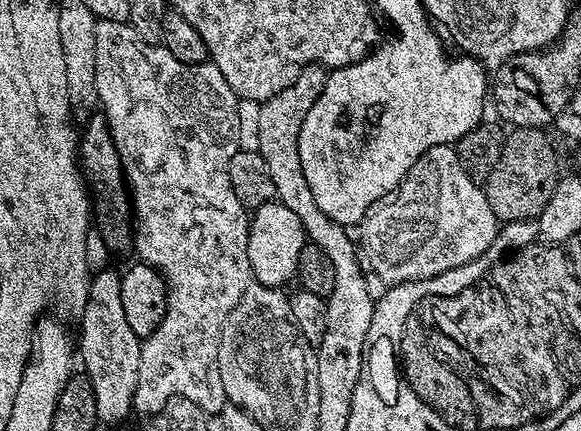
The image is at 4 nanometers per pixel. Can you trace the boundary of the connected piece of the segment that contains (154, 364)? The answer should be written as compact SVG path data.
M96 20L96 83L94 84L94 96L97 104L100 106L101 116L105 117L106 125L110 129L112 135L112 143L116 147L116 151L120 155L122 160L122 168L124 170L124 176L126 178L126 184L128 186L128 196L132 202L132 228L134 230L134 244L133 248L138 249L137 260L139 262L153 265L159 273L162 274L162 278L166 280L166 314L164 319L160 323L160 327L156 327L156 331L152 331L150 337L145 338L142 341L142 350L140 351L140 371L138 372L138 378L136 379L136 391L134 392L134 407L133 412L147 413L147 415L153 415L158 413L163 407L164 403L168 403L168 399L173 397L183 397L184 399L192 399L192 403L196 403L207 415L221 414L222 410L226 408L228 402L226 399L226 392L224 391L224 383L220 380L220 335L222 334L222 328L224 323L228 319L228 315L236 307L236 303L240 303L240 299L246 293L246 289L252 283L252 274L250 272L250 264L248 263L248 235L250 234L250 217L248 216L248 210L240 203L240 199L236 199L236 191L232 191L232 183L228 179L228 163L232 163L232 155L236 155L239 151L239 116L237 115L237 107L239 103L239 97L232 91L232 87L228 87L228 83L224 79L224 75L220 75L220 71L212 63L204 65L185 65L180 63L180 59L176 59L168 52L167 49L163 49L157 45L149 45L144 43L144 39L140 39L140 35L136 35L136 31L131 25L124 21L99 21Z

